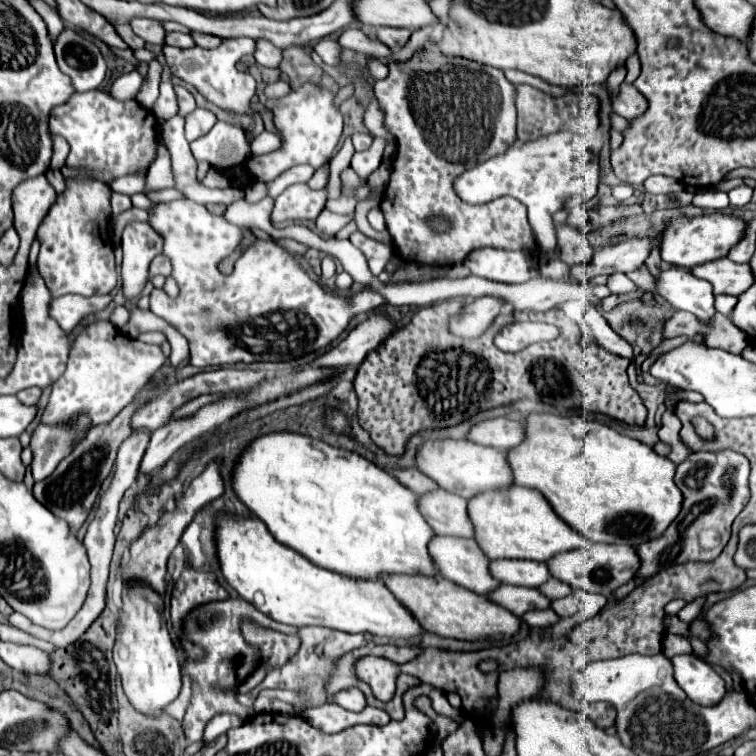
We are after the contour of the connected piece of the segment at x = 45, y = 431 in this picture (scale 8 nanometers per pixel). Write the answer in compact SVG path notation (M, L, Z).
M77 416L73 428L57 428L57 424L39 424L31 436L31 472L35 482L45 480L57 468L57 464L73 452L77 446L77 436L85 436L89 430L89 416Z

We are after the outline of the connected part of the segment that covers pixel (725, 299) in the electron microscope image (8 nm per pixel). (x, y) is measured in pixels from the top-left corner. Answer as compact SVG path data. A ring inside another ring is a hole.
M715 296L715 308L721 314L729 316L731 310L735 308L735 304L737 304L737 298L733 298L733 296Z

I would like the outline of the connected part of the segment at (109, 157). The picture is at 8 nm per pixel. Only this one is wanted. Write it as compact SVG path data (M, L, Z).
M75 92L49 114L49 132L63 136L71 152L69 168L89 168L97 180L115 180L125 174L145 174L157 156L157 120L137 100L115 100L107 92Z

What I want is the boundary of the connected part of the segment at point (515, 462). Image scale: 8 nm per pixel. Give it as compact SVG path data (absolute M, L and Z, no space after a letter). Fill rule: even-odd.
M531 412L523 418L523 424L525 440L507 452L509 466L513 468L513 484L539 490L553 510L589 542L629 544L637 548L639 544L661 536L677 518L683 496L673 482L675 464L669 458L659 456L647 444L583 416Z

